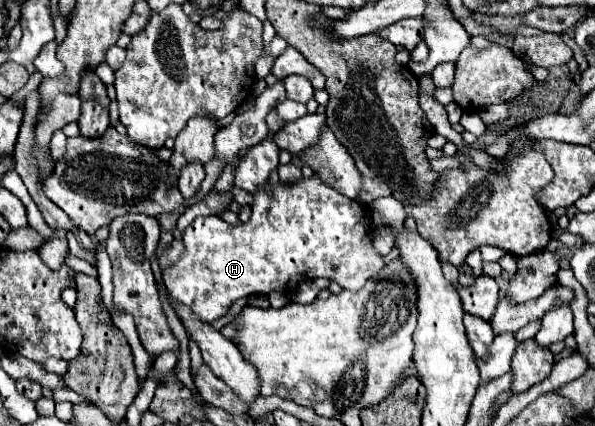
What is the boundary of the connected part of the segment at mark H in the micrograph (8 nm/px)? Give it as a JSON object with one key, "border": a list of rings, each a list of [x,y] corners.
{"border":[[[317,174],[293,184],[263,184],[253,192],[251,210],[253,214],[249,222],[237,226],[231,226],[215,216],[197,218],[183,234],[185,250],[181,258],[163,270],[163,284],[167,292],[177,302],[189,306],[203,322],[211,324],[213,320],[225,316],[239,298],[249,298],[255,294],[267,296],[273,290],[291,294],[297,284],[307,278],[329,278],[347,290],[361,290],[365,282],[385,266],[383,256],[369,240],[367,226],[371,224],[371,216],[367,206],[345,198],[345,194],[339,194],[333,186],[321,182]]]}

